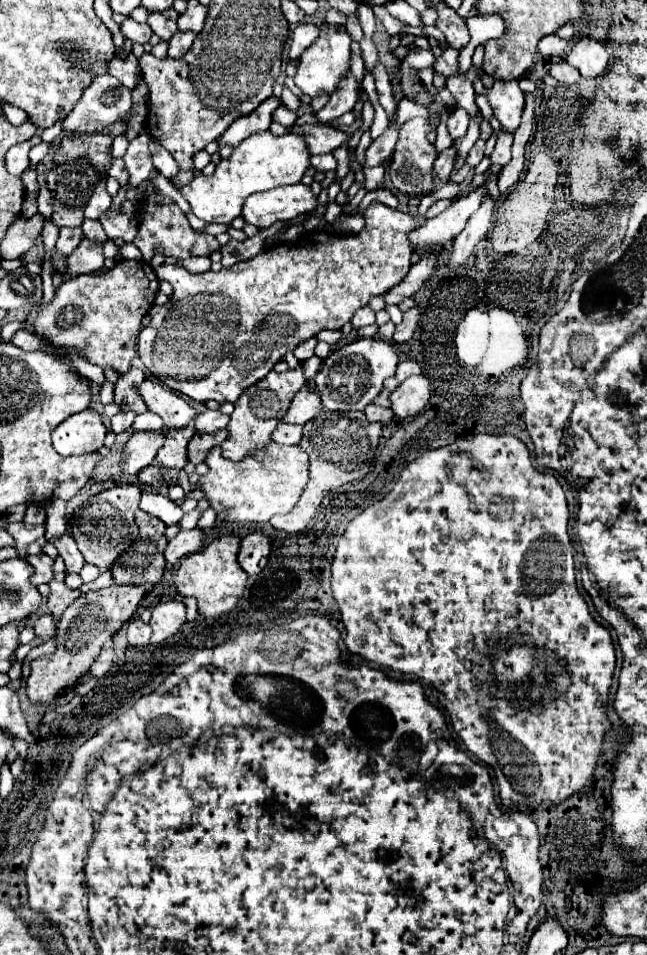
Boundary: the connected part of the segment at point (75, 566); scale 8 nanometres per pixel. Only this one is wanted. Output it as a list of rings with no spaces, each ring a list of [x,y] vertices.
[[[62,536],[62,558],[68,572],[80,572],[84,566],[84,558],[72,536]]]

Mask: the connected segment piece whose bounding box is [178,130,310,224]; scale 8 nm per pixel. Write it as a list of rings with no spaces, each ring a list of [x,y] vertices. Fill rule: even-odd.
[[[268,130],[256,132],[250,138],[246,138],[242,144],[238,144],[232,156],[240,158],[234,160],[232,164],[228,164],[228,160],[222,160],[212,176],[198,174],[192,182],[178,188],[180,194],[186,198],[186,202],[190,204],[192,212],[208,224],[210,222],[230,224],[228,220],[240,216],[246,196],[286,184],[298,184],[310,166],[308,162],[310,154],[308,148],[304,146],[304,140],[292,132],[286,132],[284,136],[274,136]]]

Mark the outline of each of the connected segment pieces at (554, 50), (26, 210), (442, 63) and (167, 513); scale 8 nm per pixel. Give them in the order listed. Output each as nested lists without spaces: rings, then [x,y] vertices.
[[[554,34],[550,36],[544,36],[540,42],[538,42],[538,50],[536,54],[542,58],[542,60],[552,60],[552,58],[564,58],[566,52],[568,52],[568,46],[572,46],[572,38],[570,40],[562,40]]]
[[[26,192],[26,198],[22,202],[22,218],[32,218],[38,212],[38,202],[36,202],[36,194],[34,192]]]
[[[446,48],[442,52],[442,56],[436,58],[434,62],[434,70],[446,78],[450,76],[456,76],[458,74],[458,50],[454,48]]]
[[[142,492],[142,500],[140,500],[140,508],[156,518],[160,518],[166,526],[176,524],[182,520],[184,512],[180,510],[180,506],[176,506],[170,498],[160,496],[156,492]]]

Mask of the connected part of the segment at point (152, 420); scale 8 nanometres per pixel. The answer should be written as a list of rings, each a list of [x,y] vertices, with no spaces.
[[[146,410],[144,414],[138,414],[136,420],[134,420],[134,430],[140,432],[140,430],[162,430],[164,424],[162,424],[162,418],[150,410]]]

